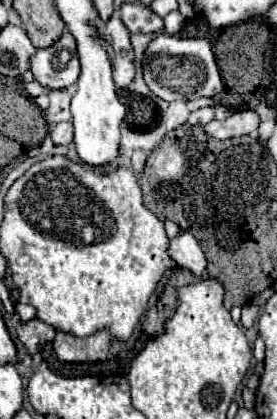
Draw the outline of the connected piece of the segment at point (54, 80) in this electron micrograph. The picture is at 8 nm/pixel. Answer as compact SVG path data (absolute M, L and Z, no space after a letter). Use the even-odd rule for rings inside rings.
M65 31L65 35L51 47L47 49L37 49L35 55L31 57L31 73L35 75L35 81L41 83L45 89L51 91L59 91L59 89L67 89L71 85L75 85L77 77L79 77L79 57L77 57L77 49L75 49L75 39L69 31ZM61 53L67 53L67 57L61 57Z

